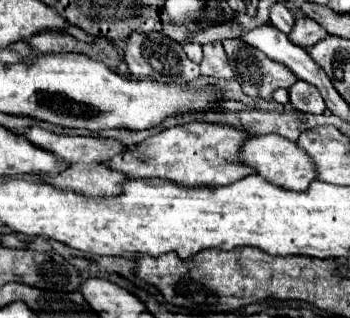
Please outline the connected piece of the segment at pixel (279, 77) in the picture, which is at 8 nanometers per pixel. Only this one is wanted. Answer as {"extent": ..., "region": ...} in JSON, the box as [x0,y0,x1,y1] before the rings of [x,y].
{"extent":[223,39,295,99],"region":[[[225,39],[223,47],[229,57],[229,65],[235,69],[235,79],[247,95],[269,99],[277,87],[289,89],[295,83],[293,75],[289,75],[285,67],[265,59],[265,55],[255,47],[247,47],[239,39]]]}

